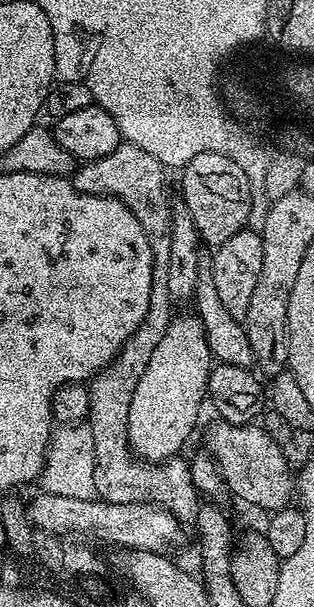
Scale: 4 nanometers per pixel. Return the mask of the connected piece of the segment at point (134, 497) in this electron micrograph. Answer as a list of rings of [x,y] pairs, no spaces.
[[[167,245],[155,247],[152,263],[152,287],[150,288],[150,304],[142,324],[126,340],[126,344],[118,352],[118,356],[105,368],[97,372],[88,386],[90,396],[90,412],[86,423],[94,436],[94,484],[96,493],[103,501],[114,504],[134,504],[149,502],[155,506],[163,506],[171,514],[185,524],[196,521],[196,514],[202,505],[201,495],[197,494],[190,476],[190,465],[183,462],[183,457],[169,458],[159,464],[141,464],[132,447],[128,445],[128,417],[130,416],[130,400],[134,400],[134,388],[138,388],[138,380],[142,380],[142,372],[146,372],[146,364],[150,364],[150,356],[154,356],[154,348],[166,336],[166,328],[172,323],[174,299],[166,284]]]

